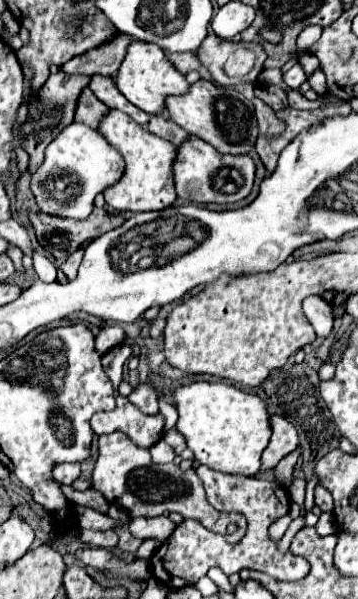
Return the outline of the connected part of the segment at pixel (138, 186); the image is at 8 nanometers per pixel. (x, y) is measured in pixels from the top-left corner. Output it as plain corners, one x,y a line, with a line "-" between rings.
109,109
101,121
97,131
123,155
125,159
125,171
119,183
111,185
111,189
105,189
105,201
111,209
115,211
159,211
169,207
175,199
175,187
173,187
173,175
171,175
171,165
175,159
175,145
155,137
149,133
145,127
137,125
129,115

